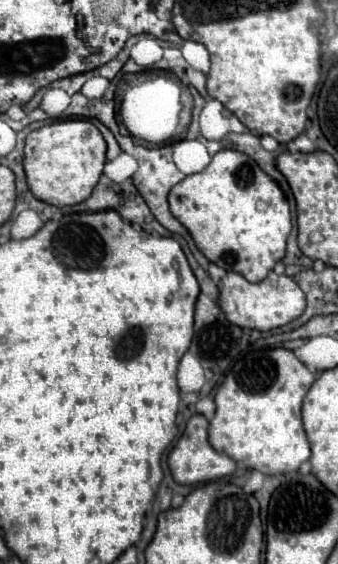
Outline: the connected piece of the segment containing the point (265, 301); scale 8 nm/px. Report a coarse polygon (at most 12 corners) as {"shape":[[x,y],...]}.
{"shape":[[230,271],[220,305],[230,323],[270,331],[298,319],[306,295],[270,271]]}

